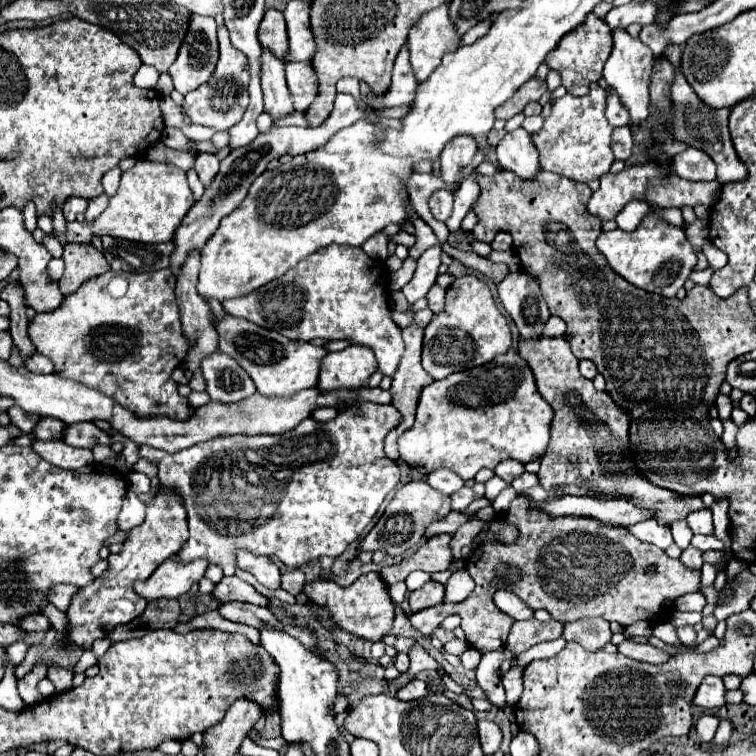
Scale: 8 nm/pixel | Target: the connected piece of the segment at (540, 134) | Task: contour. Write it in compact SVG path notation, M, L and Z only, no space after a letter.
M591 83L589 93L585 97L575 97L567 93L557 99L543 127L533 133L533 141L537 145L541 167L545 171L587 183L595 191L599 177L607 173L611 163L615 161L613 151L609 147L611 133L613 127L605 119L605 89L599 83Z

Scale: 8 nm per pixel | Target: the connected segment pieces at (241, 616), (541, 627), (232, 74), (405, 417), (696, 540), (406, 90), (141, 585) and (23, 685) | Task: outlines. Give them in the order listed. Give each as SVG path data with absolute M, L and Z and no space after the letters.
M227 601L227 603L221 603L217 607L217 611L229 619L229 621L237 621L237 623L245 623L245 625L251 625L251 627L261 627L263 623L277 623L277 627L285 627L281 625L273 613L265 607L259 607L259 605L251 605L251 603L241 603L241 601Z
M537 619L515 621L507 639L507 649L513 655L521 655L535 643L557 639L561 637L561 633L563 633L563 623L559 621L547 621L547 623L541 623Z
M221 25L217 29L219 35L219 61L217 67L213 71L213 75L209 77L207 83L203 83L201 87L197 87L195 91L185 95L185 105L183 111L193 119L193 123L201 123L201 125L209 125L215 127L219 131L233 127L235 123L241 121L241 115L245 113L245 107L249 105L249 63L245 59L245 53L235 49L229 41L229 31L225 25Z
M425 308L421 311L415 313L415 319L413 320L413 325L409 325L407 329L403 329L403 339L405 339L405 355L399 363L399 369L397 373L393 375L393 383L391 383L391 395L393 395L393 407L401 413L401 423L397 427L393 427L387 437L385 437L385 455L389 455L389 459L397 459L397 437L409 429L415 421L415 409L417 409L417 399L419 399L419 393L423 387L427 387L433 379L429 375L425 375L423 367L421 367L421 343L423 343L423 329L430 323L433 318L434 313L429 309Z
M693 535L691 545L697 547L697 549L701 549L701 551L721 549L721 543L717 543L717 539L713 539L713 535Z
M401 47L399 55L395 59L389 91L385 91L383 95L373 95L369 85L365 85L363 81L359 83L361 97L369 99L373 109L389 109L389 107L399 107L399 105L411 103L413 101L413 87L417 87L417 81L413 79L413 71L409 67L409 53L405 51L405 47Z
M167 559L151 573L149 579L135 583L135 593L147 603L157 599L177 599L203 577L207 565L209 563L201 563L201 559L193 563L173 563L173 559Z
M39 661L33 665L29 673L17 681L18 692L27 706L43 701L43 696L37 690L37 684L45 678L45 671L47 671L47 667L43 665L43 661Z

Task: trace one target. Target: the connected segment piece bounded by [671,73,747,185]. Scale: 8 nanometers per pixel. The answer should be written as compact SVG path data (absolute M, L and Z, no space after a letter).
M677 73L677 79L673 83L671 91L671 101L673 101L673 123L675 123L675 139L677 141L689 141L697 149L705 149L711 159L717 165L717 181L725 185L727 181L743 181L747 179L747 165L741 163L739 155L735 153L735 147L729 137L727 129L727 117L729 109L707 109L701 99L695 95L695 91L689 87L685 81L683 73Z

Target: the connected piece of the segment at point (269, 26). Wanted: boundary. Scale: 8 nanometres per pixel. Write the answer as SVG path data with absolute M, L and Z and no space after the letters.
M267 9L265 17L259 25L259 41L263 47L269 47L279 59L285 55L287 47L287 31L285 31L285 19L283 13L277 9Z

